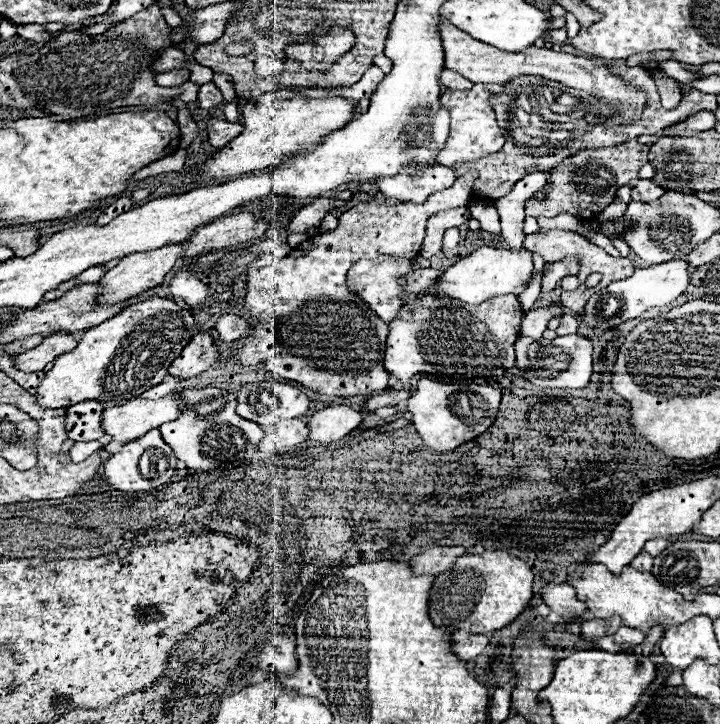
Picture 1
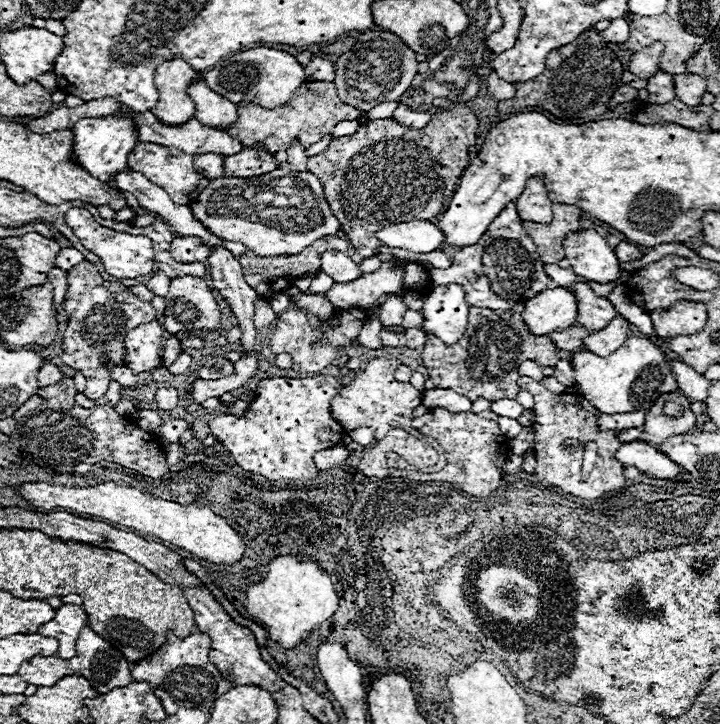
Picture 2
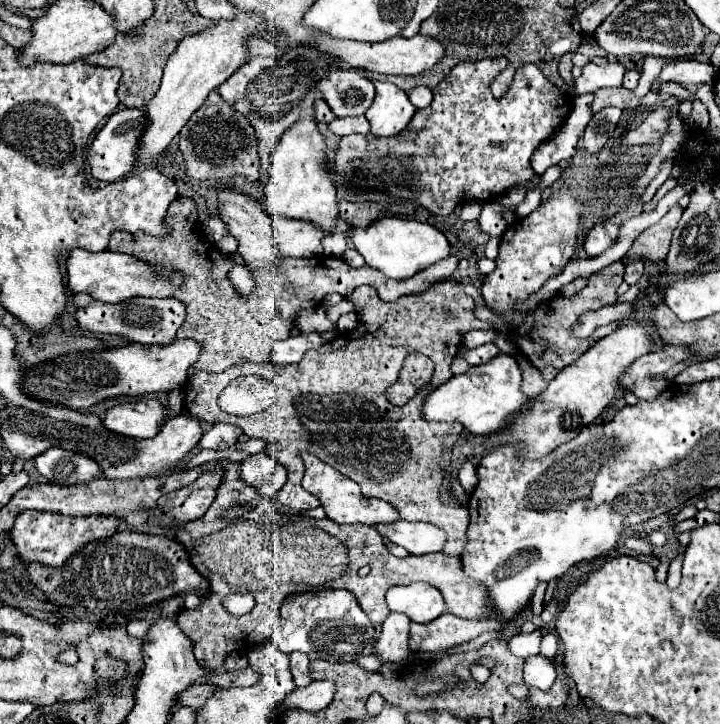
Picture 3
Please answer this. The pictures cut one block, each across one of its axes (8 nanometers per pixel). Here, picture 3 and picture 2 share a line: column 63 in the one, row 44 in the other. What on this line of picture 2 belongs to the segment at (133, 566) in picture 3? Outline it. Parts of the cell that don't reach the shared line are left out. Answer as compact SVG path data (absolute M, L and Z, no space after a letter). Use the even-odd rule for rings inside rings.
M586 30L568 46L562 46L560 50L548 54L544 74L526 82L516 82L514 98L498 102L498 112L516 114L522 112L526 106L538 106L566 120L602 116L604 112L608 112L608 102L614 90L620 86L622 72L624 72L622 62L598 36L598 32Z

